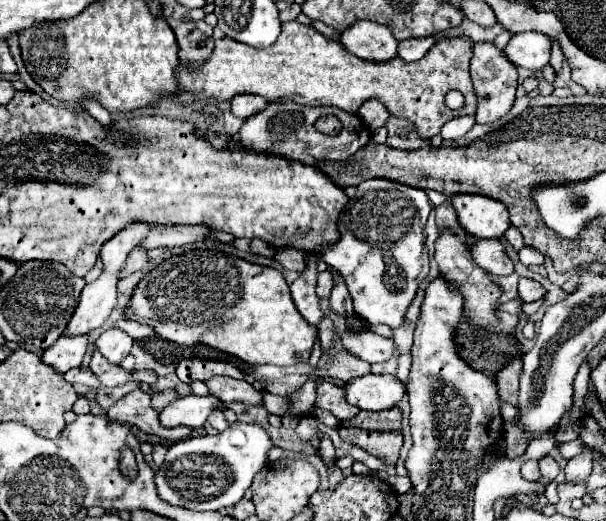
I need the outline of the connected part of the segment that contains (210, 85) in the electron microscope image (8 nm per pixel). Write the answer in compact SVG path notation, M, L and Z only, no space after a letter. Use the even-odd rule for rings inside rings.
M284 22L282 32L278 40L268 46L268 48L252 48L244 46L232 38L220 38L216 40L214 52L206 60L206 64L194 74L190 74L182 64L176 68L176 80L178 80L178 94L174 96L180 102L194 102L200 98L214 98L218 102L230 100L236 94L258 94L266 98L268 102L274 100L294 100L304 106L338 106L346 112L356 114L358 108L366 100L380 100L386 110L396 116L396 118L406 118L416 126L416 132L420 138L432 138L440 134L442 126L458 116L474 114L476 112L476 92L472 88L472 82L469 73L470 60L473 56L474 42L466 36L454 36L454 38L440 38L436 44L426 52L424 58L416 62L404 62L400 58L388 60L388 64L372 64L366 60L360 60L358 56L350 54L342 44L336 40L328 40L322 34L318 34L312 26L304 26L298 22ZM448 90L460 90L464 94L464 106L458 110L450 110L444 104L444 96Z

